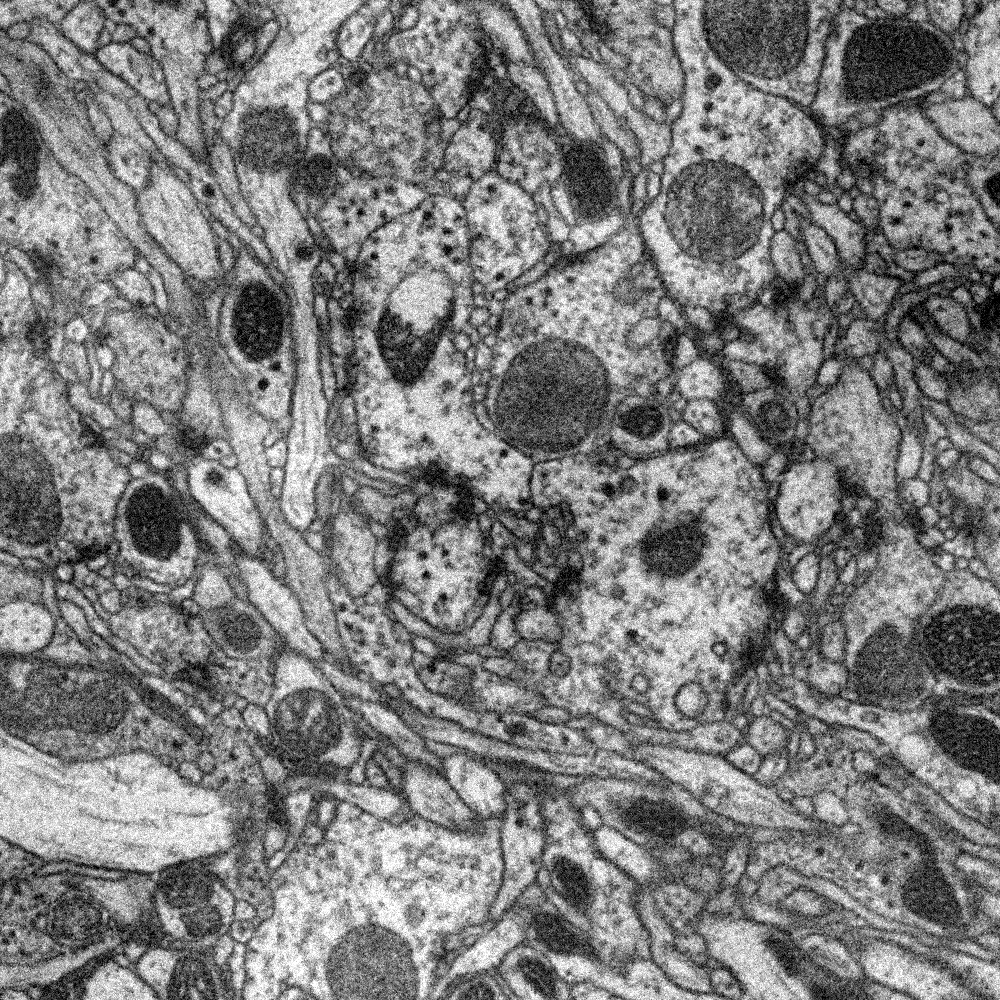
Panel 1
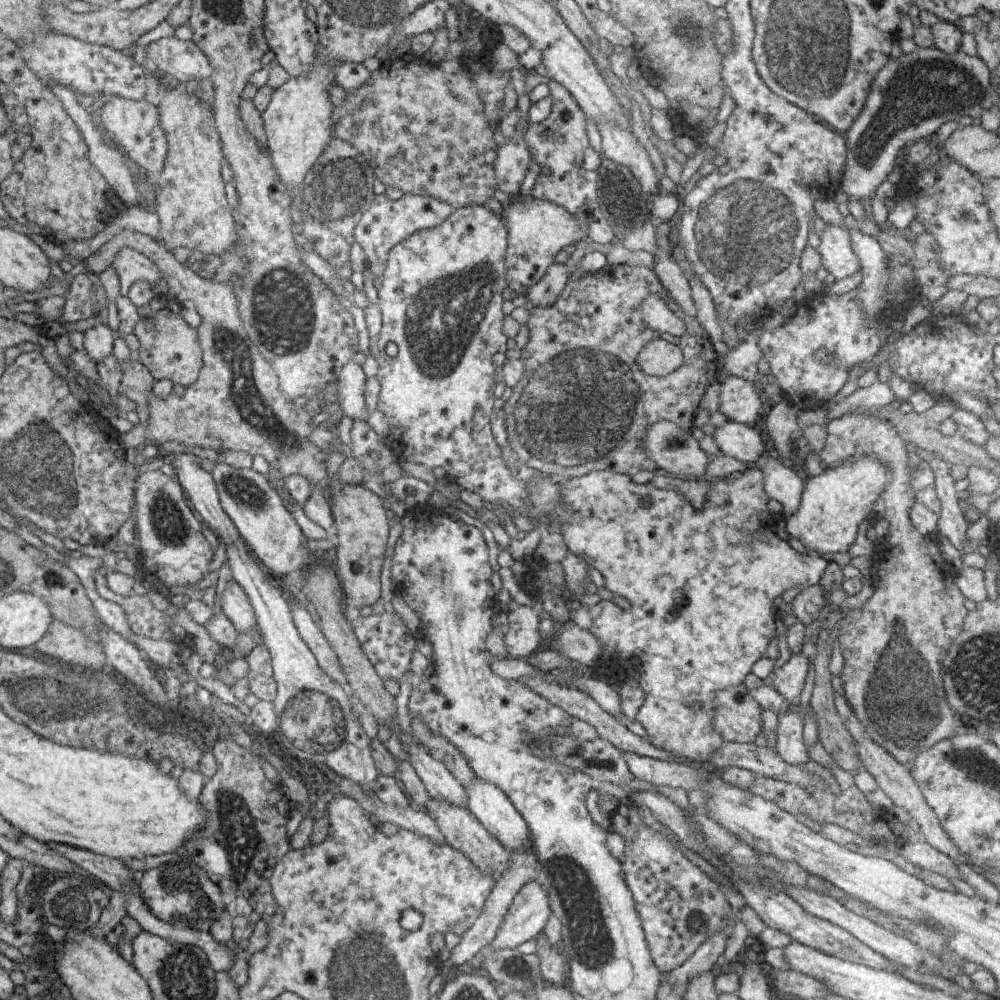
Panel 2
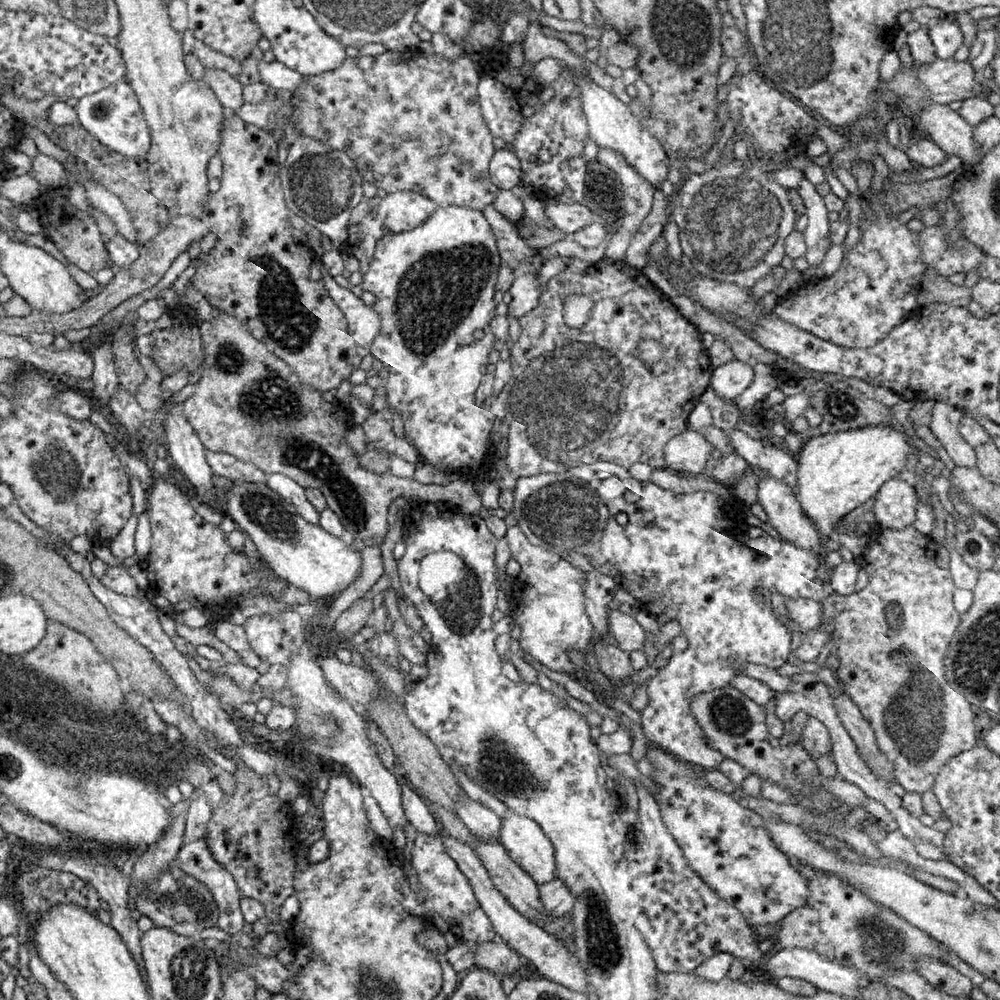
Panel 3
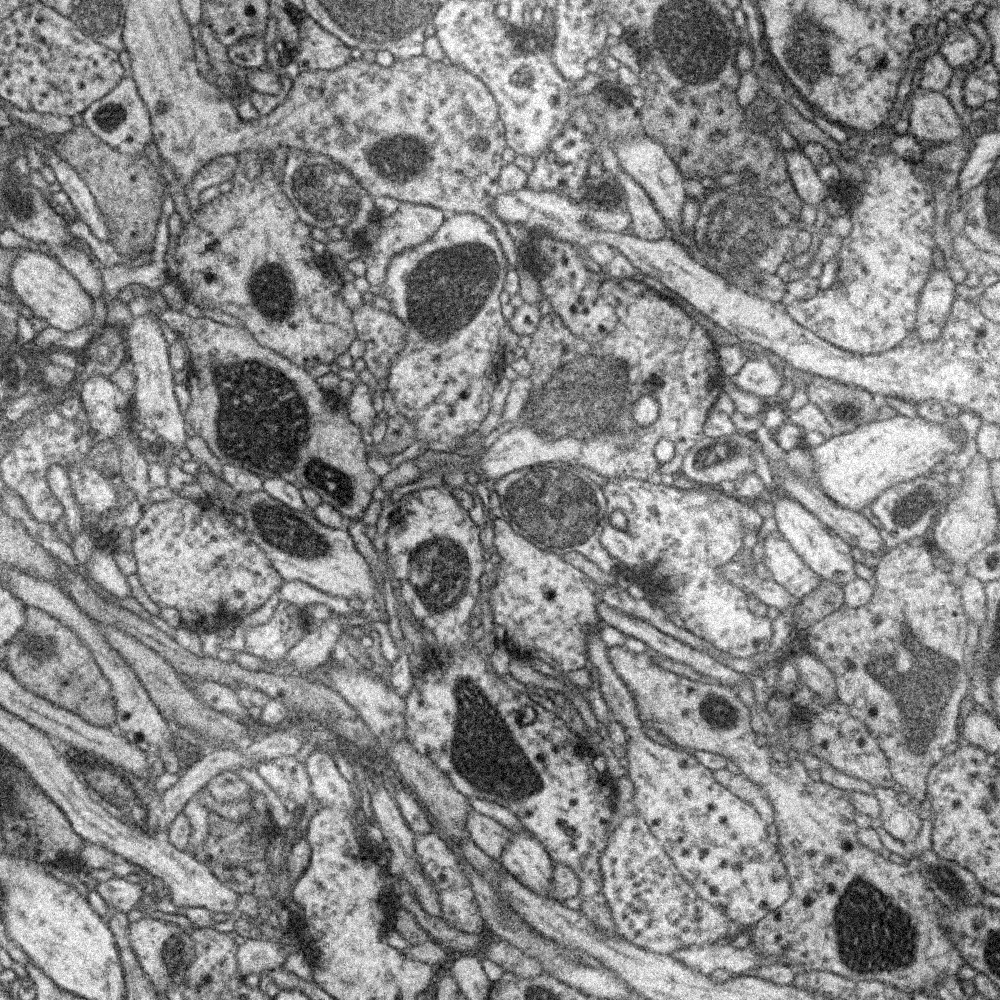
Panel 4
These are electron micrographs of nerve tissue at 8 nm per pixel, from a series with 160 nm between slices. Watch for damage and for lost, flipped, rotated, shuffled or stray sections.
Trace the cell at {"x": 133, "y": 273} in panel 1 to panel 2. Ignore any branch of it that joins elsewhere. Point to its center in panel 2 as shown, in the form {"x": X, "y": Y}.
{"x": 132, "y": 267}

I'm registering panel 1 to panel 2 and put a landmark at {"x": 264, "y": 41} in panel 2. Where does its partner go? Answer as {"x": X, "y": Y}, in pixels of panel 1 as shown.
{"x": 223, "y": 44}

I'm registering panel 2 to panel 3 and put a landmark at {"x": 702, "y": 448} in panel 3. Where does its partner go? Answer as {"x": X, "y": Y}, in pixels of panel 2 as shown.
{"x": 713, "y": 454}

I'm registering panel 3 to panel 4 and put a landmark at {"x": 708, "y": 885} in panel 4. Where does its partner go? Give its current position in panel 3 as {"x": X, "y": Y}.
{"x": 719, "y": 891}

